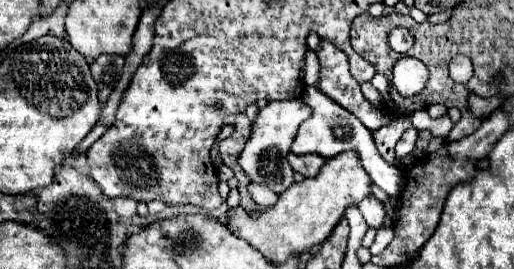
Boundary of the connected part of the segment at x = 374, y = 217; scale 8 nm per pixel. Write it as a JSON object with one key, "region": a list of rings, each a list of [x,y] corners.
{"region":[[[368,196],[364,198],[360,204],[358,204],[366,224],[370,228],[380,228],[384,224],[384,218],[386,218],[386,210],[384,210],[384,204],[380,204],[374,196]]]}

